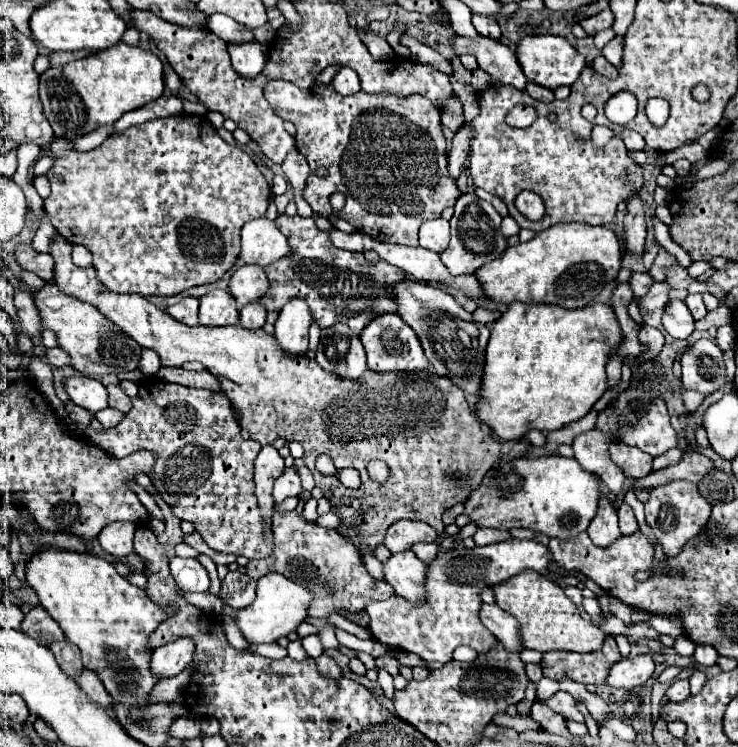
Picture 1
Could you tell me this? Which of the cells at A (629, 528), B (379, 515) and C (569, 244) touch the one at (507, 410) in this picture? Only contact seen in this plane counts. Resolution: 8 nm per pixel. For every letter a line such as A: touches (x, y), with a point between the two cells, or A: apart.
A: apart
B: touches (486, 426)
C: touches (549, 303)

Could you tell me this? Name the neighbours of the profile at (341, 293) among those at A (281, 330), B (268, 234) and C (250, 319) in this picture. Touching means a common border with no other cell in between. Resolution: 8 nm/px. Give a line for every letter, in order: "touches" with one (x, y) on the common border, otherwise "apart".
A: touches (305, 303)
B: touches (286, 240)
C: touches (262, 306)

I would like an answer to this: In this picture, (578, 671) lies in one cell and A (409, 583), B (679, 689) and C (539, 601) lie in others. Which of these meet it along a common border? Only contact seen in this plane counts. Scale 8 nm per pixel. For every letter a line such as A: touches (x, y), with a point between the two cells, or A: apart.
A: apart
B: apart
C: touches (577, 651)

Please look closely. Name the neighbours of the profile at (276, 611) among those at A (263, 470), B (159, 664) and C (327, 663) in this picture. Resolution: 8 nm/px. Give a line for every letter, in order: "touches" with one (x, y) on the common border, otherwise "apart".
A: apart
B: apart
C: apart

